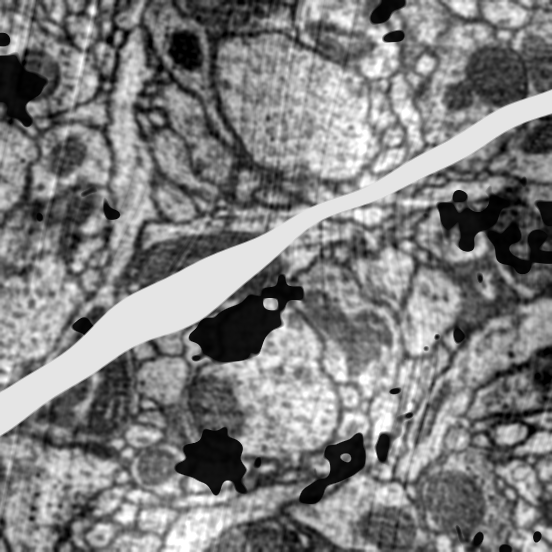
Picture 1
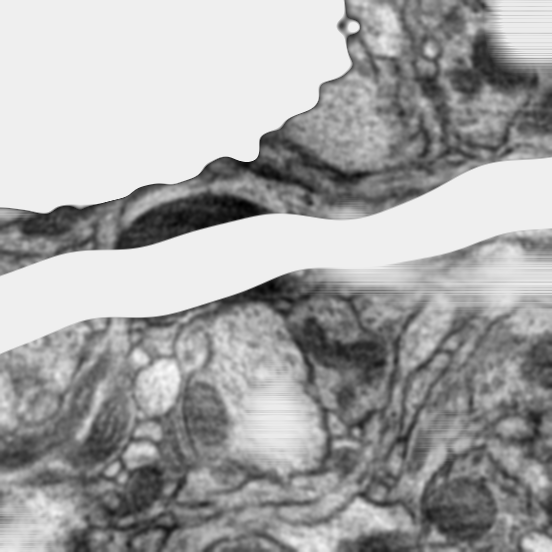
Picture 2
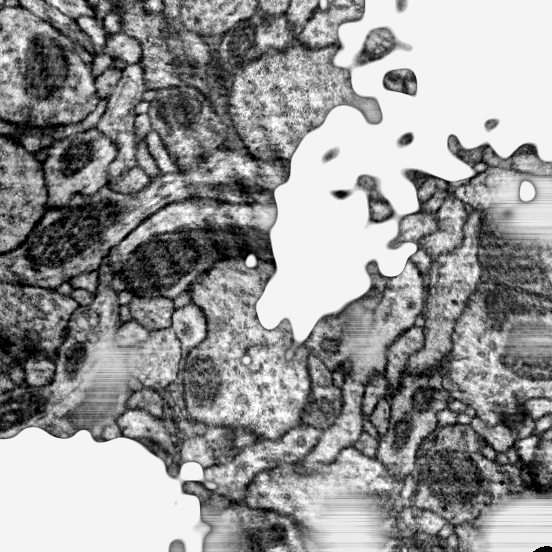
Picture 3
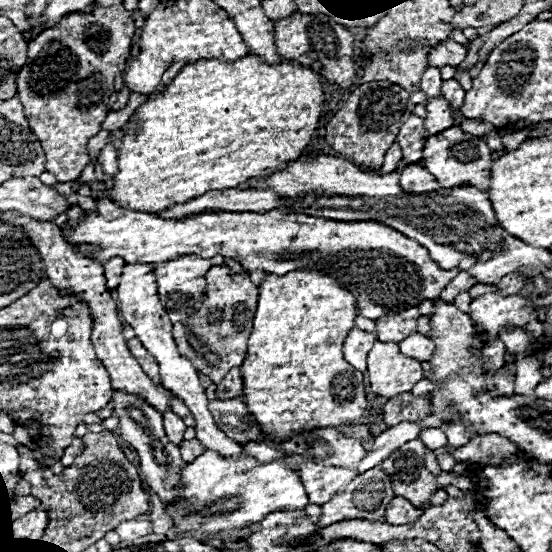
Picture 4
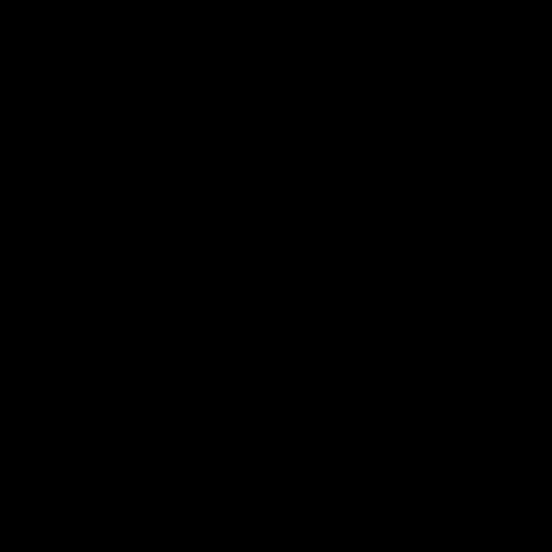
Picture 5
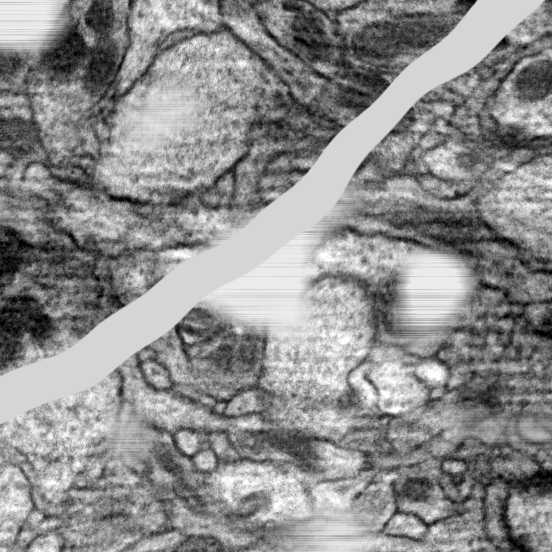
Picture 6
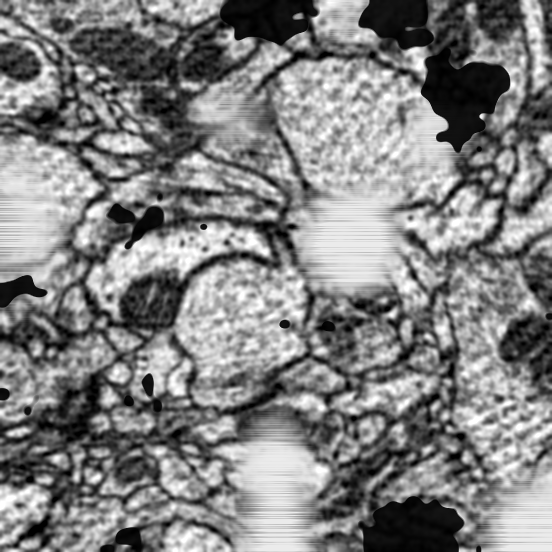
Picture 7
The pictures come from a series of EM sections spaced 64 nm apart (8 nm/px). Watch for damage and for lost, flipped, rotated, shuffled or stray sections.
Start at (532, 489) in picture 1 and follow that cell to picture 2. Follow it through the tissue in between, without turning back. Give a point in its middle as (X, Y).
(535, 474)

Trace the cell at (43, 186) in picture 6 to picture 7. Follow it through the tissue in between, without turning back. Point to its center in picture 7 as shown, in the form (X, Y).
(506, 160)

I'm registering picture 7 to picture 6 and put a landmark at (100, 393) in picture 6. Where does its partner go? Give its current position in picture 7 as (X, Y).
(471, 383)

